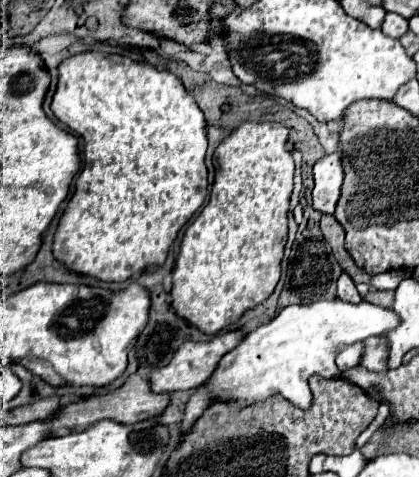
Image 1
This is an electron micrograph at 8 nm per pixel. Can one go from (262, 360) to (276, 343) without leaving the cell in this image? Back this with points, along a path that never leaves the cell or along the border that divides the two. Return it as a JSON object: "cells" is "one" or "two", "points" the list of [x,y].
{"cells":"one","points":[[268,352]]}

